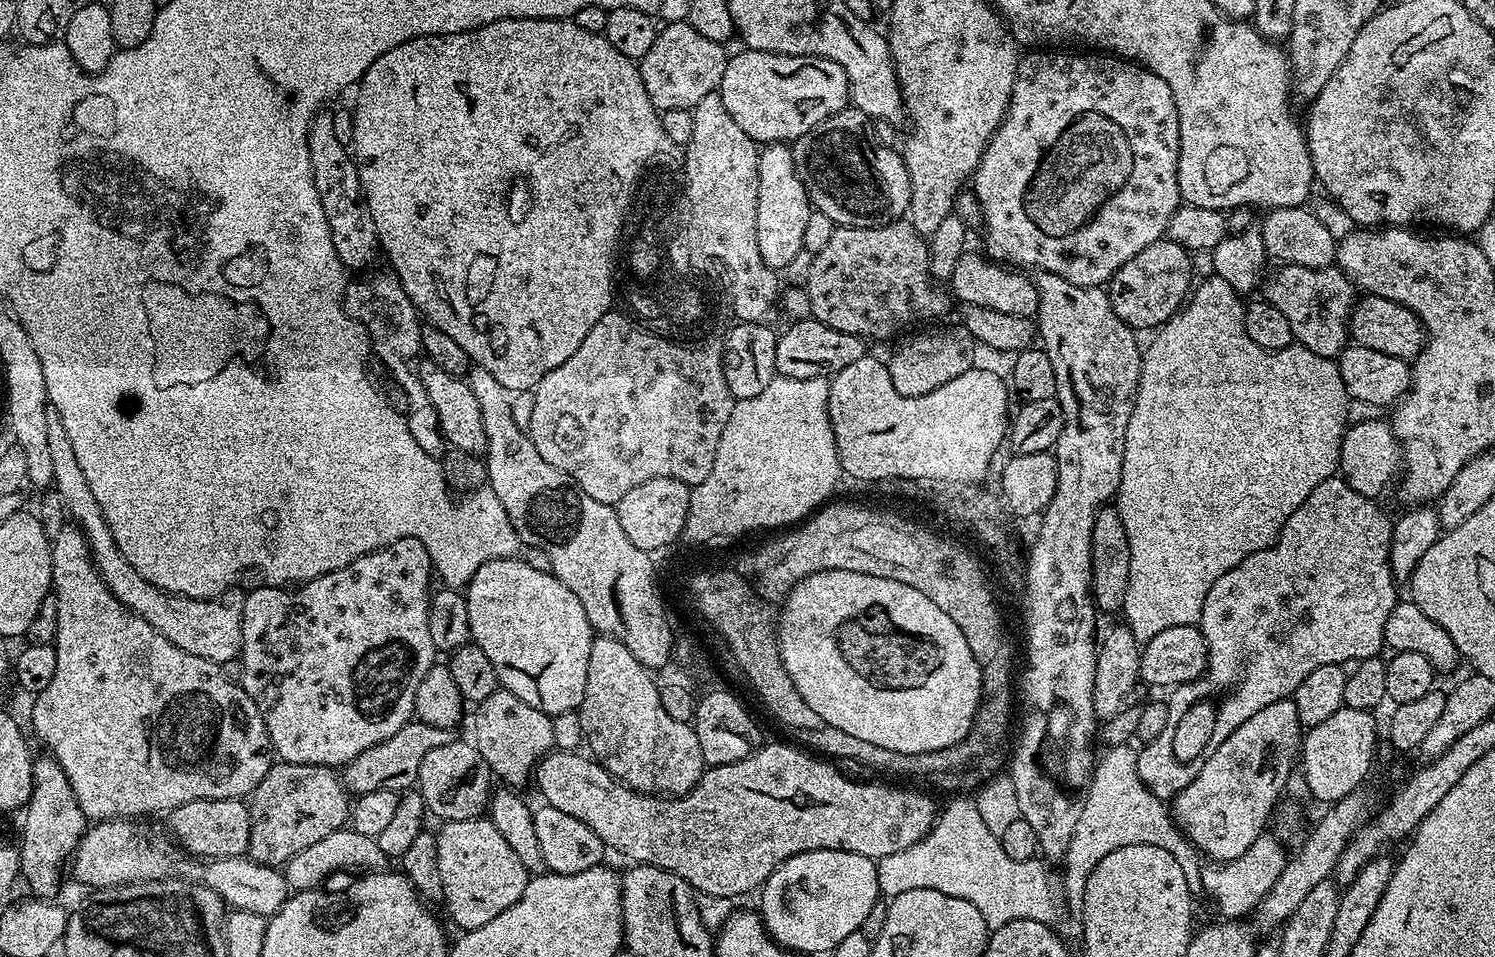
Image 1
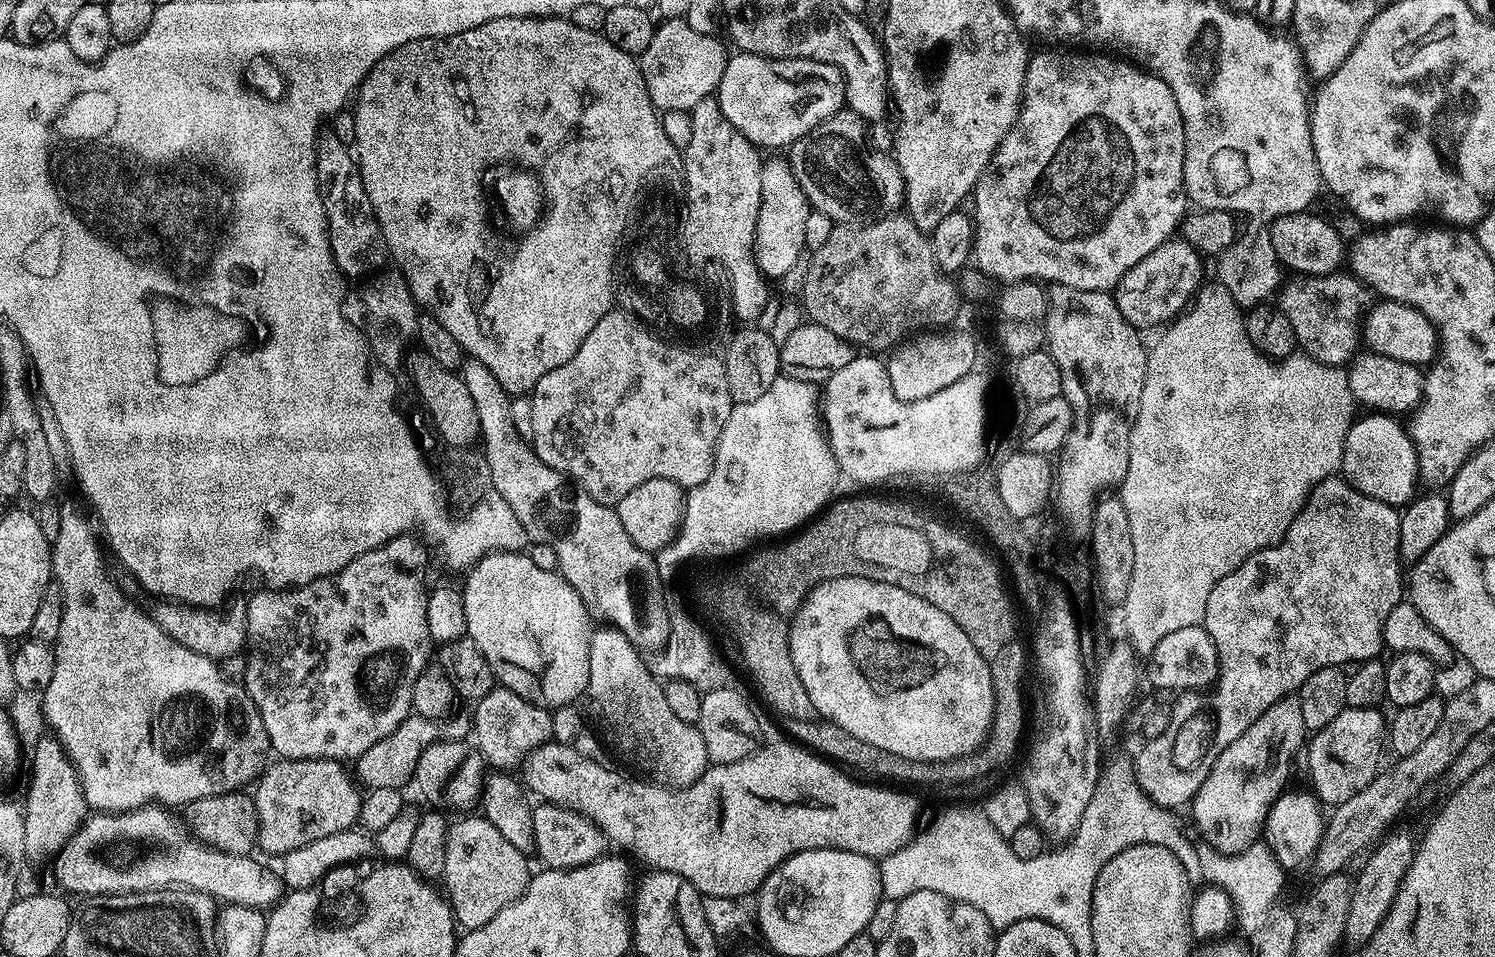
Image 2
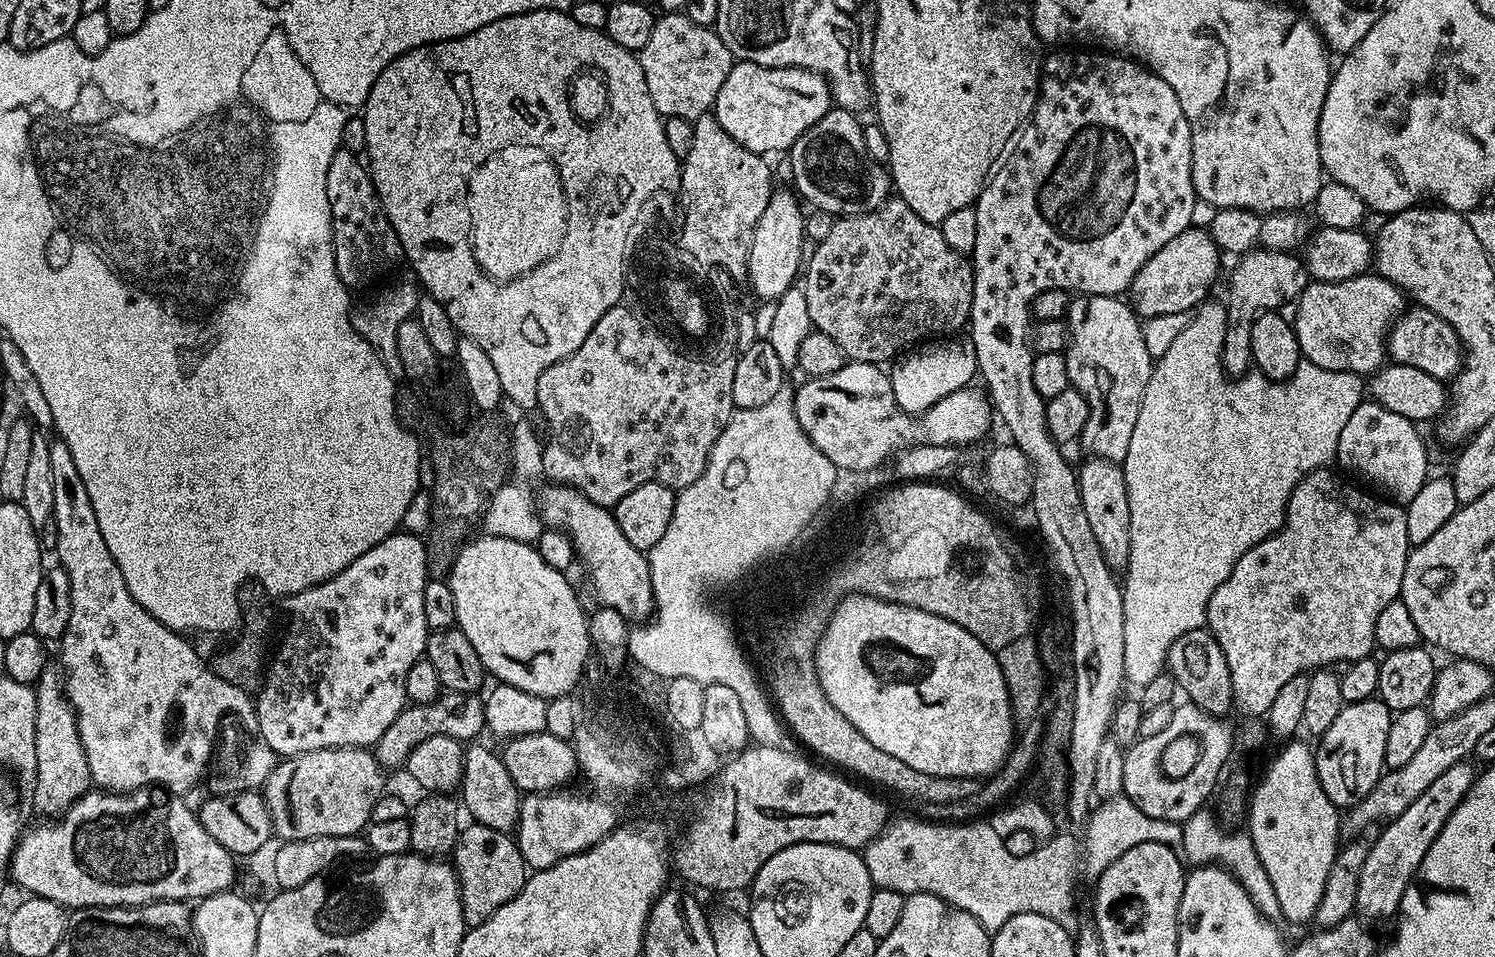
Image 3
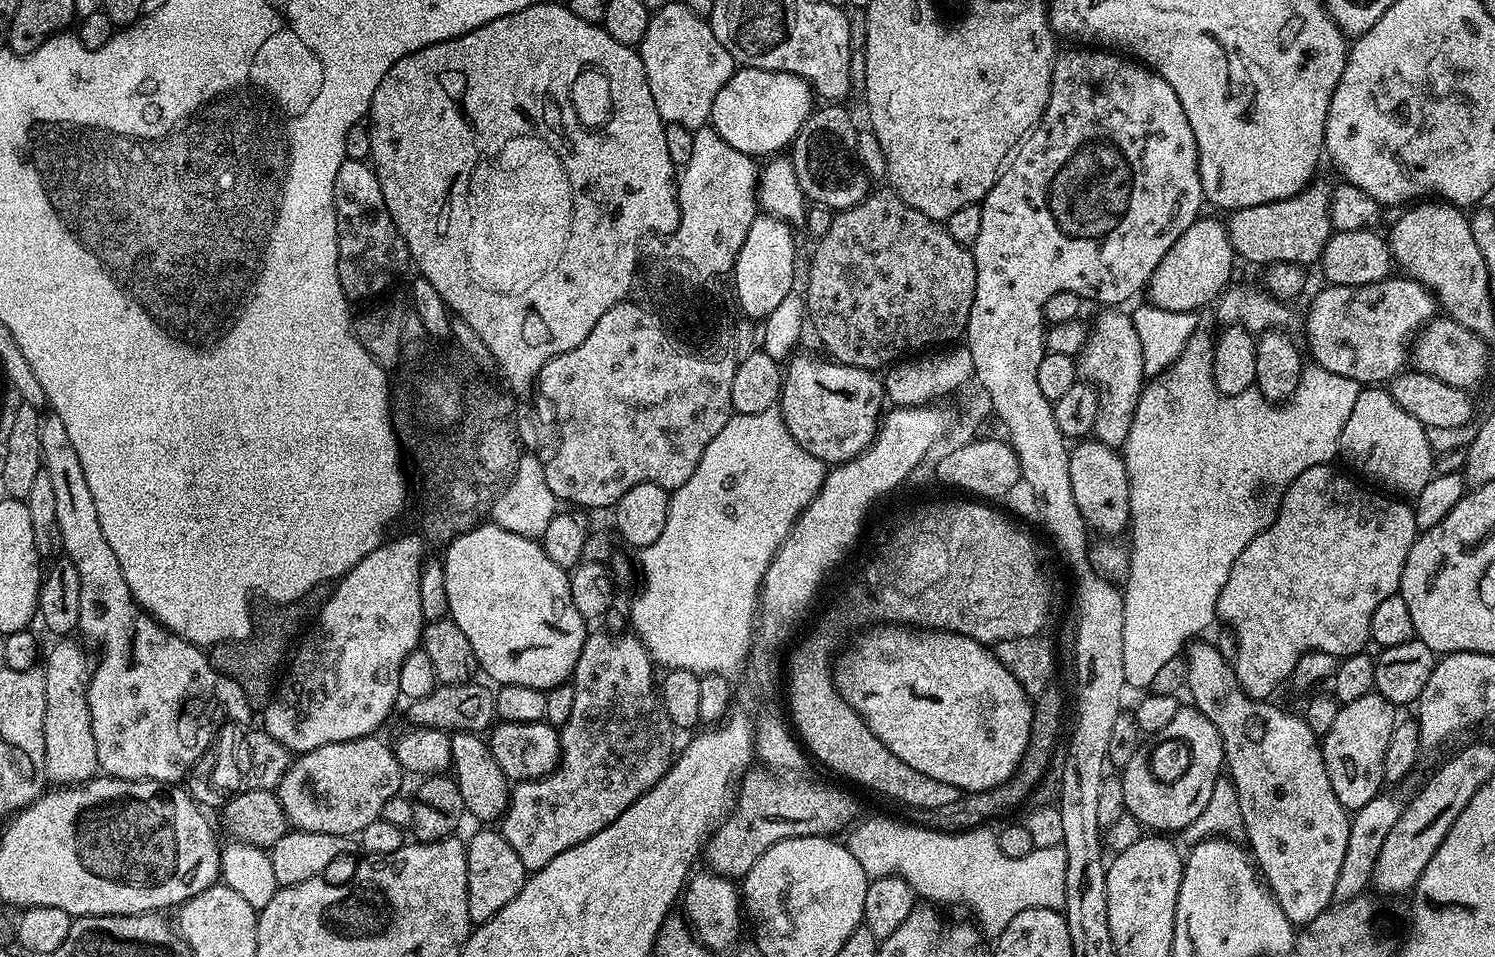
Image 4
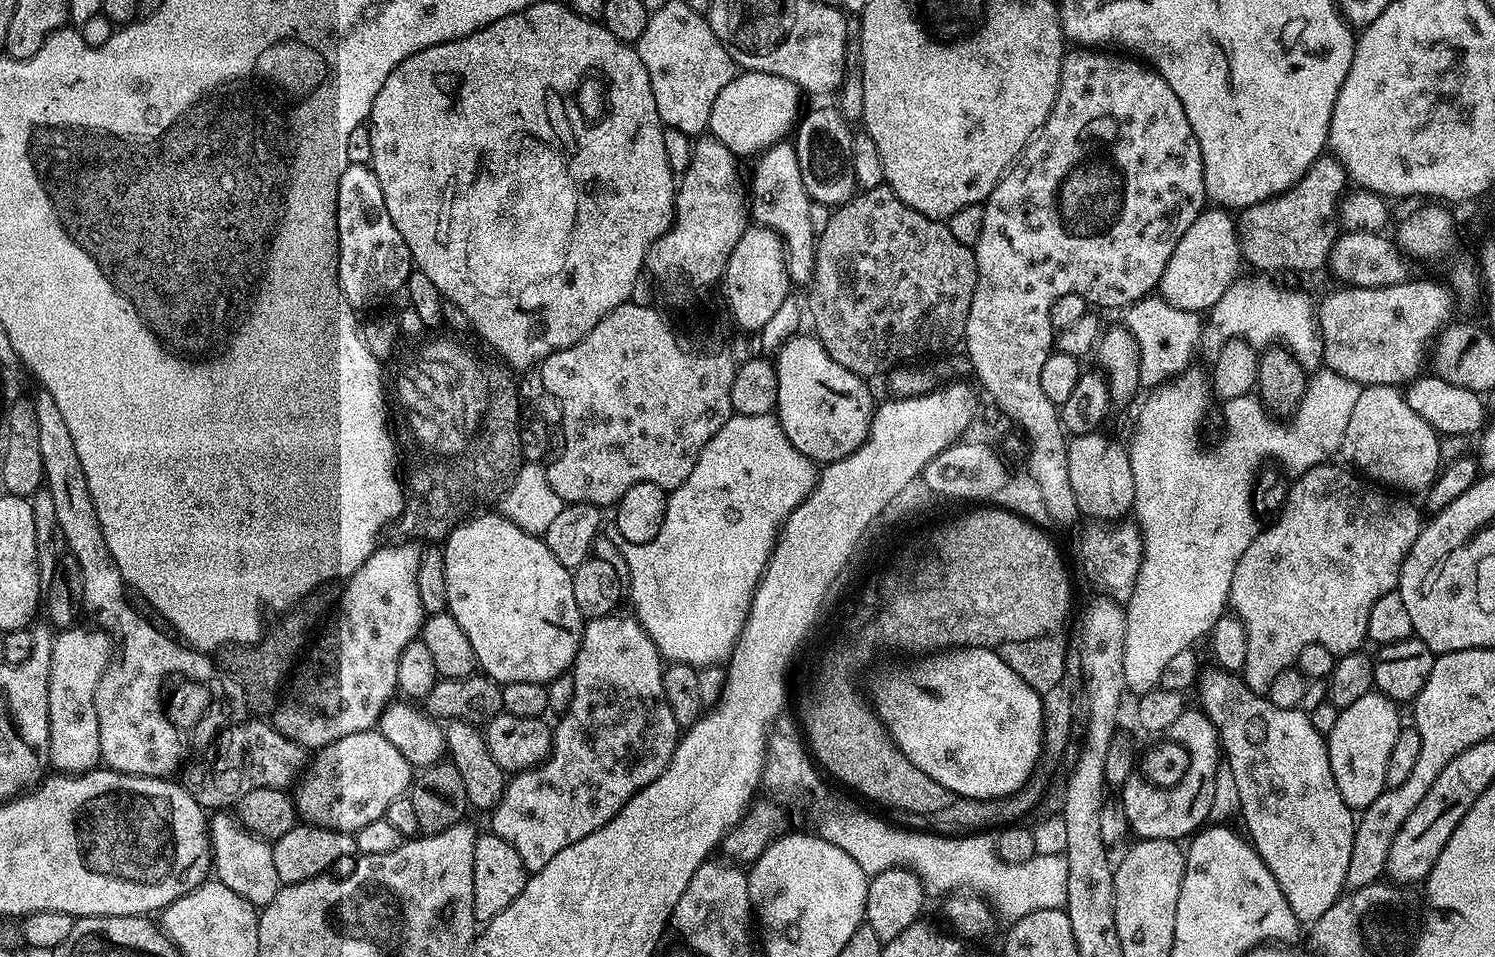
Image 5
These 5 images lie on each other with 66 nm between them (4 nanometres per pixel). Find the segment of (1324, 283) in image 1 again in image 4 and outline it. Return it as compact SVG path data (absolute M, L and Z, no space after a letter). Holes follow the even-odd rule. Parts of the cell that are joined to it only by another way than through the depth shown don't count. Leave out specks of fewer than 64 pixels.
M1396 279L1366 286L1324 286L1308 308L1308 344L1316 359L1315 367L1342 374L1342 378L1354 378L1361 386L1383 385L1405 371L1410 342L1437 315L1438 305L1435 296L1416 280Z

